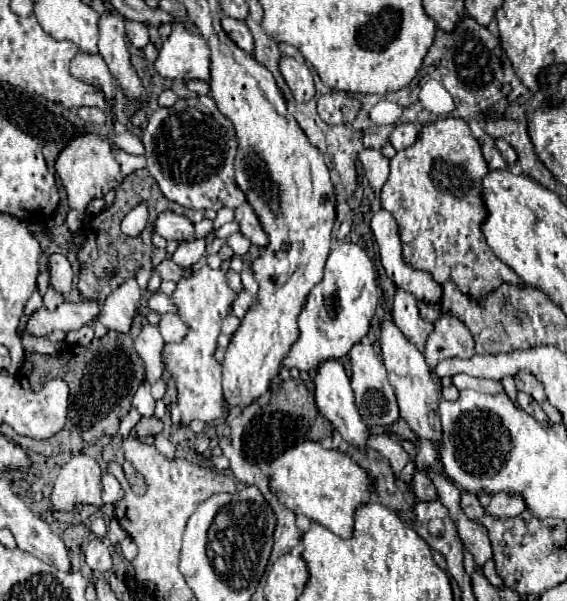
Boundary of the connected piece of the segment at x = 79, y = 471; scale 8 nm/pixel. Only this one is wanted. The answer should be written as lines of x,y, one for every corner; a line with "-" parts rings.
88,455
72,457
54,483
50,503
54,511
68,513
78,503
102,503
102,469

